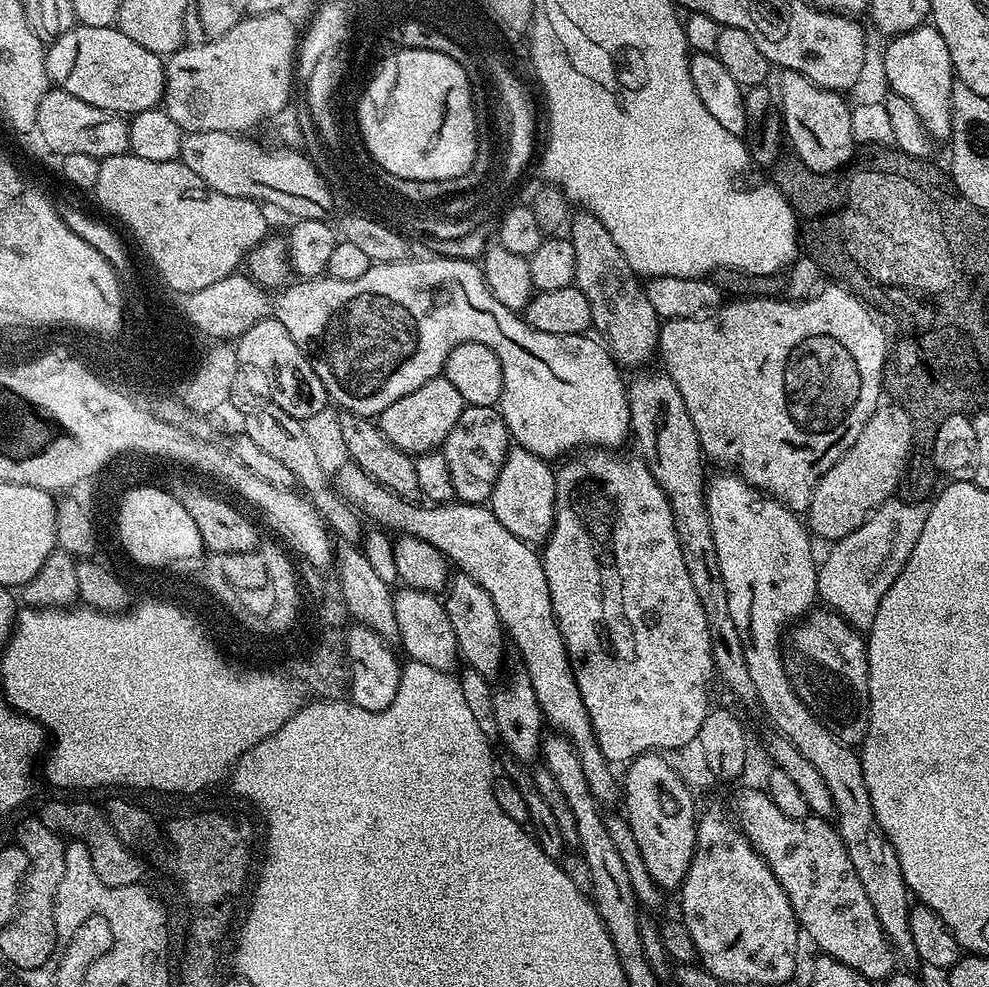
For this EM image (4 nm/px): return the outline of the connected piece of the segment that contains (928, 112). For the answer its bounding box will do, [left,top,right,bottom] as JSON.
[884,23,954,141]

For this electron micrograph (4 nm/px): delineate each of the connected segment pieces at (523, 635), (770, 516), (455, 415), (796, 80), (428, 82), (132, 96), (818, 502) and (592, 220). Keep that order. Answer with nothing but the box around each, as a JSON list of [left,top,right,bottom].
[[334,464,622,806],[706,474,918,964],[378,374,465,454],[778,70,854,172],[355,50,476,182],[46,24,165,114],[806,402,911,542],[566,210,662,370]]

